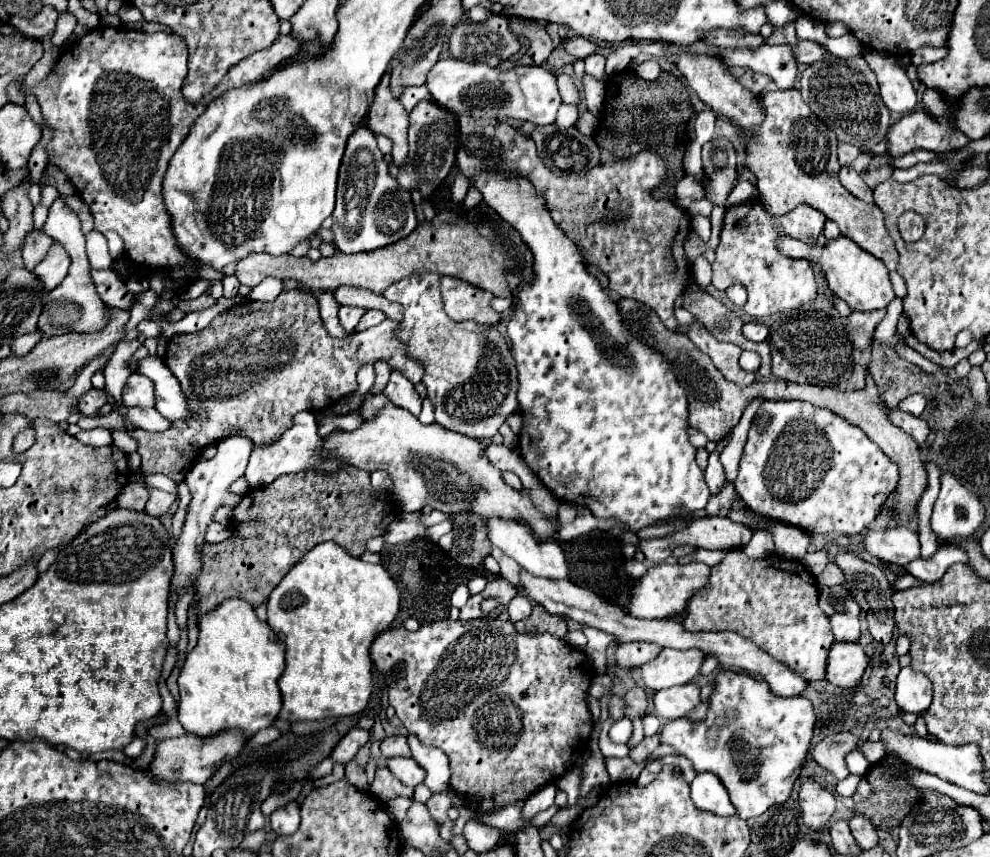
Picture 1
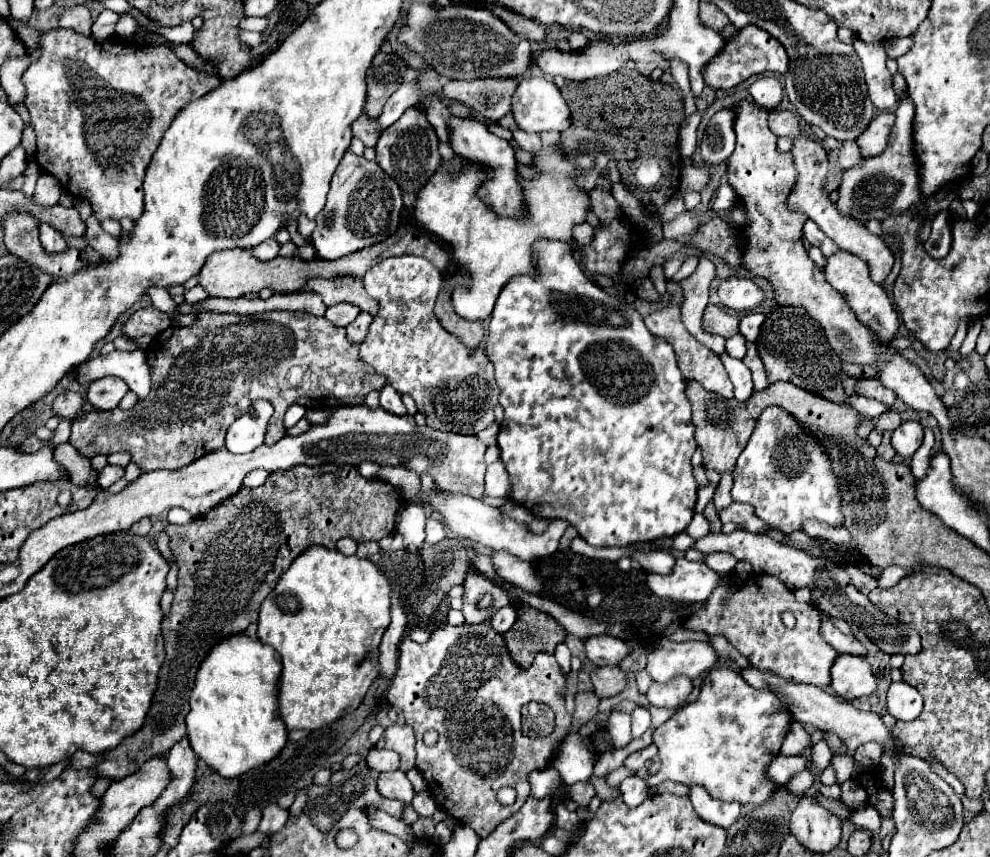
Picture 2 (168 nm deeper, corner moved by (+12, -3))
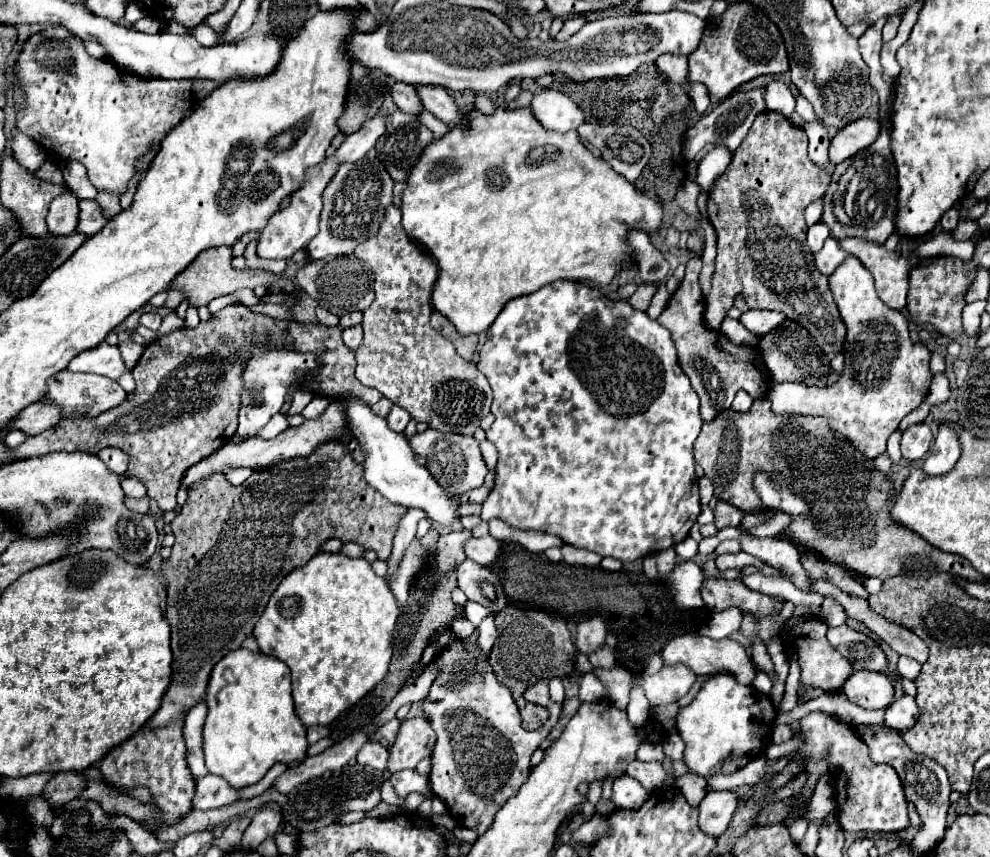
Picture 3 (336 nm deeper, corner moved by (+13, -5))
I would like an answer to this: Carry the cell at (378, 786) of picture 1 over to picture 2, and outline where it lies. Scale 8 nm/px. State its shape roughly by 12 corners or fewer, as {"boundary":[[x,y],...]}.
{"boundary":[[383,772],[377,788],[385,798],[411,804],[415,796],[407,774]]}

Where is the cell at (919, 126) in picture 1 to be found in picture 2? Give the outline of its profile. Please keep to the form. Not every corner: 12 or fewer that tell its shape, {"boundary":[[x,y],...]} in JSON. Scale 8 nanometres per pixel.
{"boundary":[[881,112],[855,140],[861,156],[881,154],[893,114]]}

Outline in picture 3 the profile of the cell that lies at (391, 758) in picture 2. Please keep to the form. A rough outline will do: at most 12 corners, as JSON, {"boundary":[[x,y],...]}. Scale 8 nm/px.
{"boundary":[[380,742],[360,748],[358,764],[380,770],[388,768],[388,752]]}

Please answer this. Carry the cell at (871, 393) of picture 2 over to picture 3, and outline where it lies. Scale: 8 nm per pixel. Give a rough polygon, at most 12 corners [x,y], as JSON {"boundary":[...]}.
{"boundary":[[848,256],[828,388],[770,382],[776,414],[826,416],[866,458],[922,404],[930,352]]}

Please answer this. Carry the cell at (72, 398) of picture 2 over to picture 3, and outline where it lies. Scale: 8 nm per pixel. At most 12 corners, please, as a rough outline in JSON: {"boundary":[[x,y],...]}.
{"boundary":[[40,400],[22,410],[8,428],[30,436],[62,420],[60,408]]}

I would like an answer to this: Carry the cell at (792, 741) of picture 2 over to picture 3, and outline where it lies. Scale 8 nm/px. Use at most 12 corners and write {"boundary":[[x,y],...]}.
{"boundary":[[788,724],[774,728],[772,742],[782,744],[792,738],[792,730]]}

